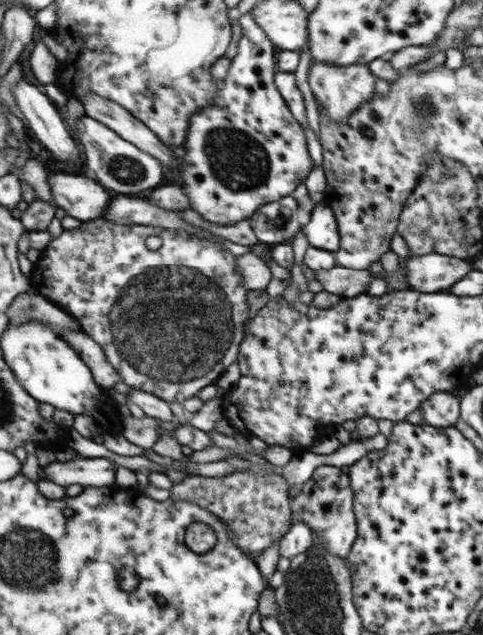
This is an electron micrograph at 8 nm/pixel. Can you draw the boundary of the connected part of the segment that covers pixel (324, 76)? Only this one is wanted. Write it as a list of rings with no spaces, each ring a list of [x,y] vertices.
[[[316,61],[314,65],[310,64],[308,82],[316,101],[322,105],[322,113],[330,115],[334,123],[344,123],[358,107],[370,102],[376,94],[377,77],[370,72],[367,64],[338,66]]]

